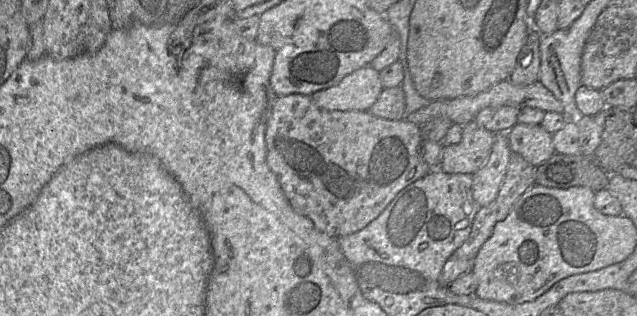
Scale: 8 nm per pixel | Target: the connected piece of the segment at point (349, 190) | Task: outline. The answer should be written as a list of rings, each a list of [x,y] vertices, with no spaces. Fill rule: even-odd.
[[[301,94],[276,99],[265,131],[266,161],[289,204],[310,219],[316,229],[332,237],[343,237],[366,227],[402,189],[432,170],[421,158],[422,142],[421,126],[406,119],[388,120],[368,111],[326,110],[318,107],[310,95]]]

